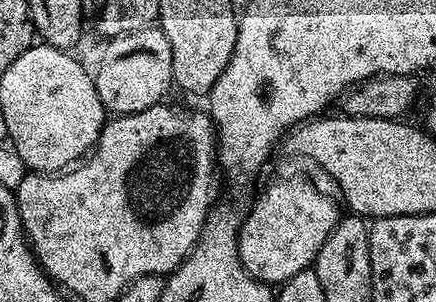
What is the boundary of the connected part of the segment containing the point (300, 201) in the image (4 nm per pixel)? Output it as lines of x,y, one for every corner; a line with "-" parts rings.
276,180
261,194
260,200
253,202
252,209
247,209
238,234
238,258
254,279
262,280
269,286
285,284
294,278
294,274
315,265
326,238
334,231
340,219
342,212
336,209
335,202
326,193
319,192
314,185
304,180

